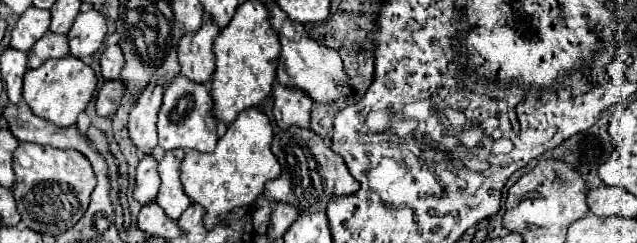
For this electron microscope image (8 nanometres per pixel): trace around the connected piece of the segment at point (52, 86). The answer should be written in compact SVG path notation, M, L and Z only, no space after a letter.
M73 56L47 60L47 64L41 64L35 70L27 70L23 76L23 100L27 102L31 112L59 128L69 128L77 122L79 112L85 110L95 88L97 88L97 78L93 68Z

